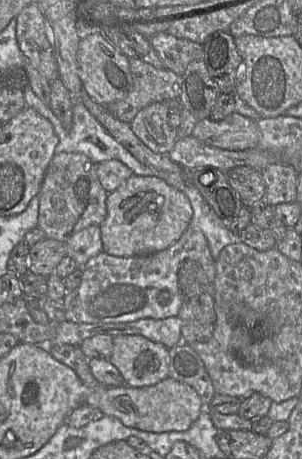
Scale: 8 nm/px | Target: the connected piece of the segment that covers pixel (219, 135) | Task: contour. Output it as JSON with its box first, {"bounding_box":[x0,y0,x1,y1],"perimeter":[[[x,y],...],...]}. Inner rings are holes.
{"bounding_box":[192,112,260,151],"perimeter":[[[234,112],[220,121],[198,121],[192,136],[207,145],[235,151],[256,148],[260,131],[255,120]]]}

